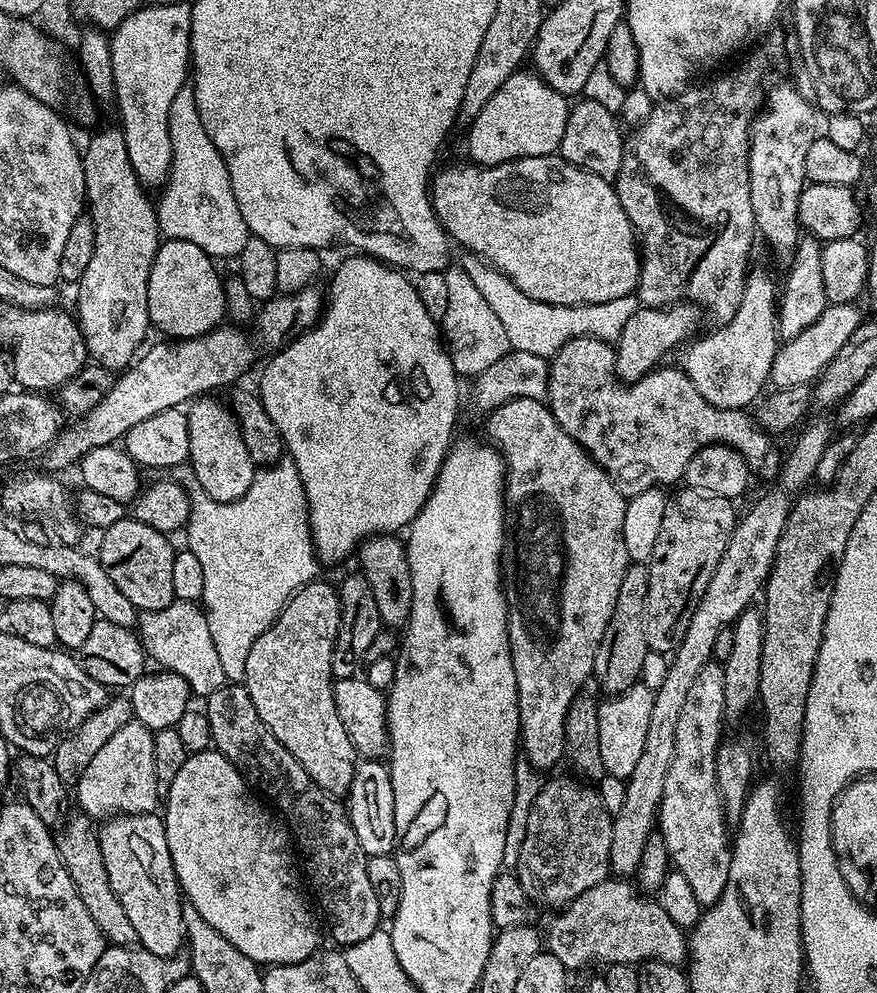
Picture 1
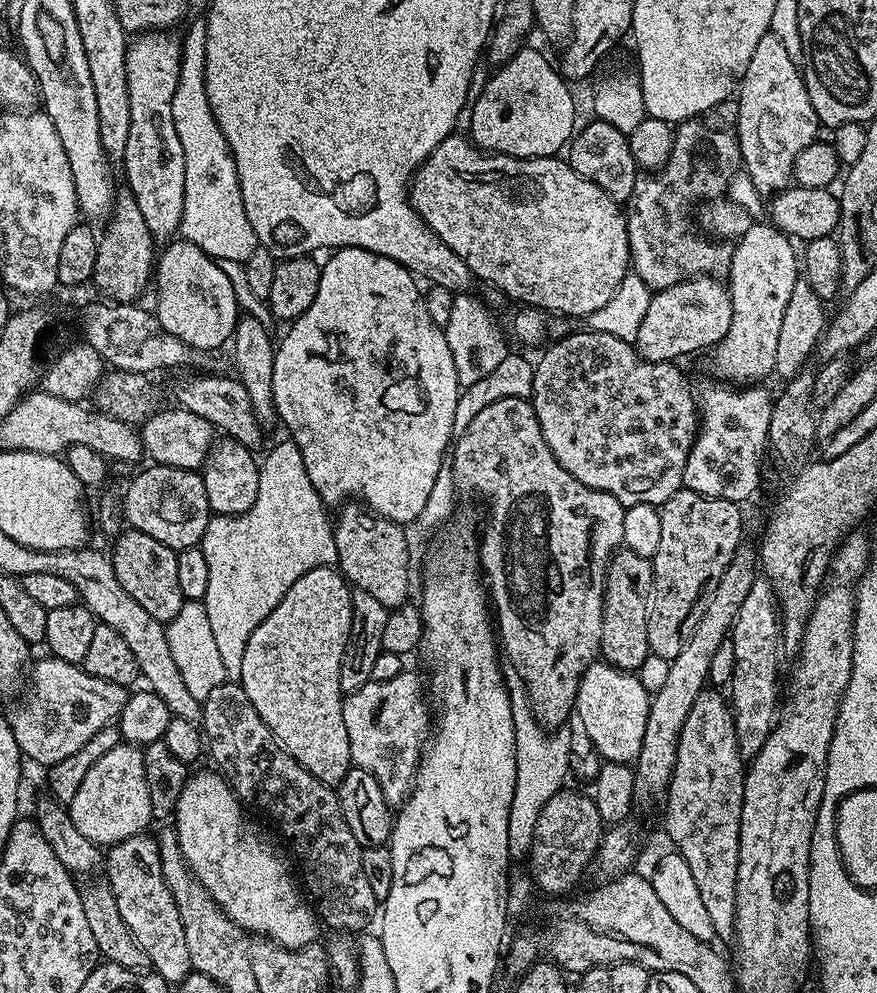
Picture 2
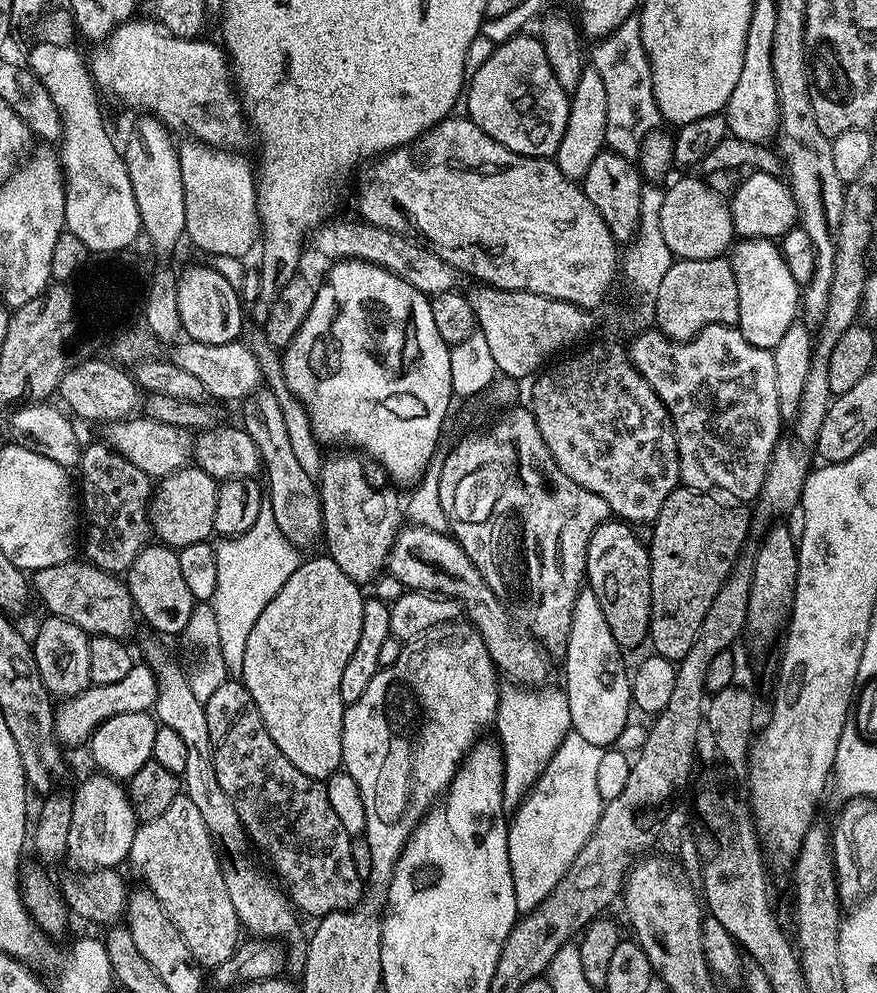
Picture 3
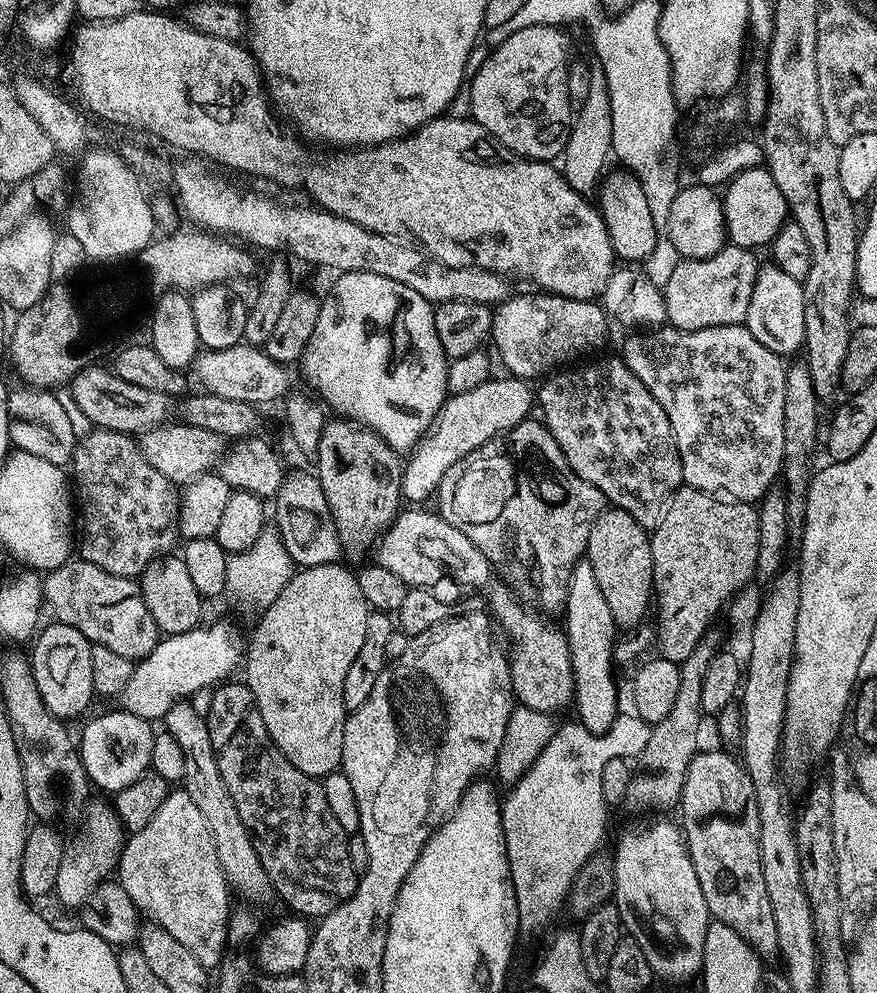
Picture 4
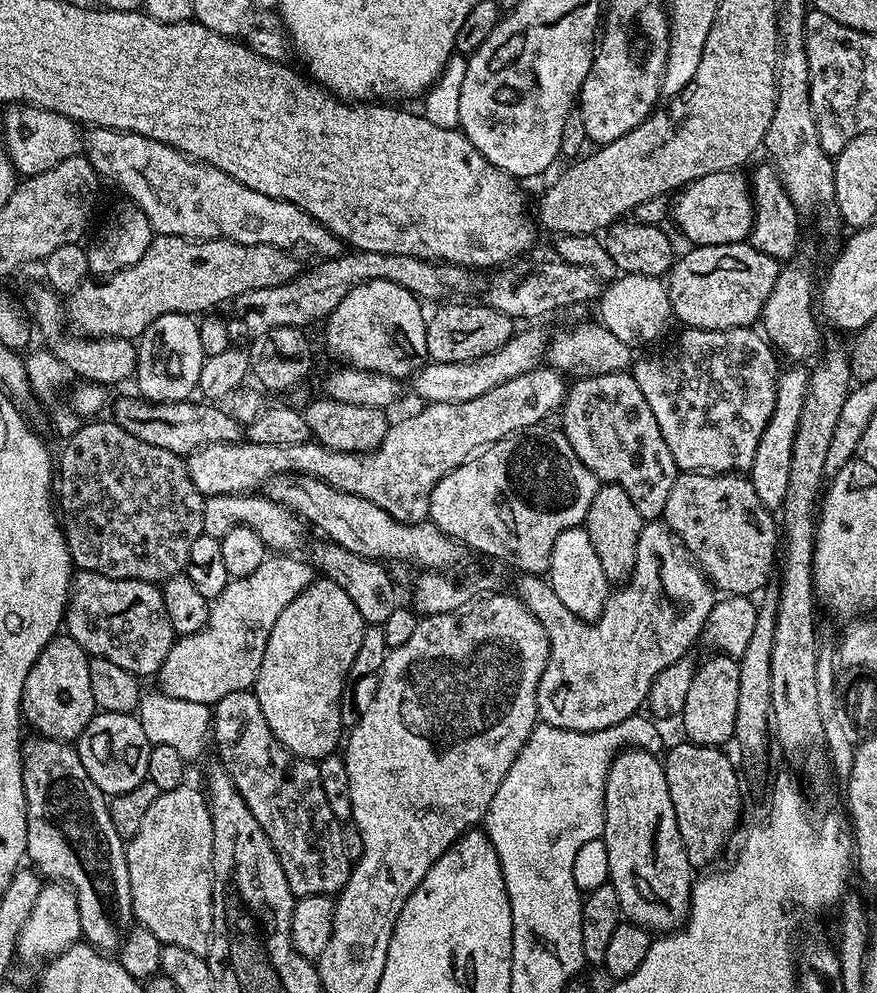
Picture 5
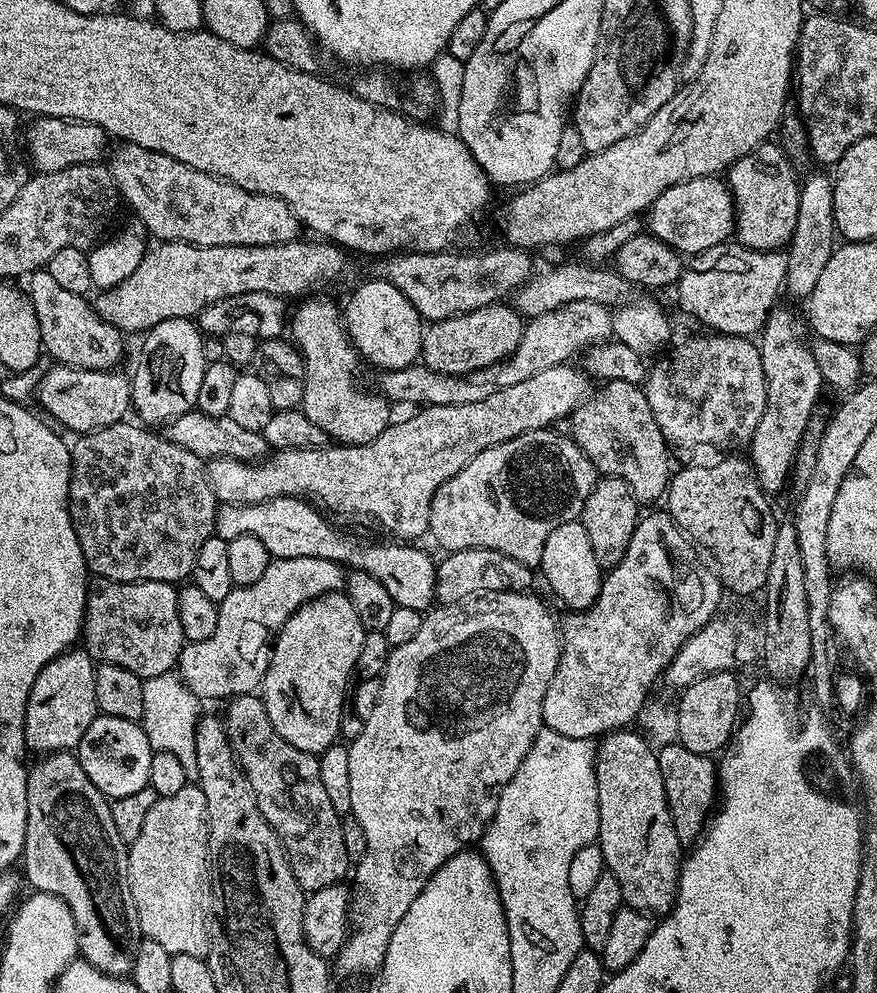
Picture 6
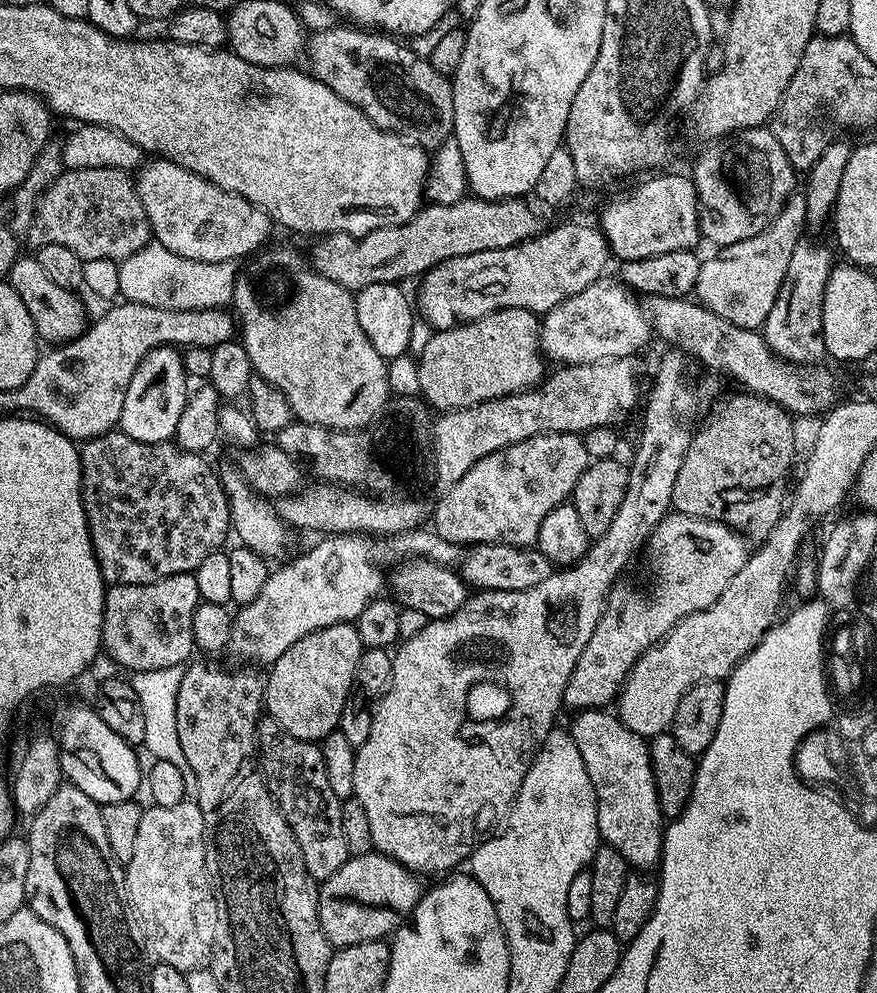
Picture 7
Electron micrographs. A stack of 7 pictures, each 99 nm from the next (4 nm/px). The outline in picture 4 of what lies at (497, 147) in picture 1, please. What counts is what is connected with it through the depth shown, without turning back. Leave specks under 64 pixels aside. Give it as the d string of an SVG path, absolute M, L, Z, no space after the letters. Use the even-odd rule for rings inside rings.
M536 25L508 34L504 41L488 52L490 54L481 62L480 69L473 76L471 73L470 83L467 85L468 100L472 103L471 119L501 149L525 160L555 161L564 150L569 127L574 119L566 90L570 67L568 40L560 32L563 31L554 25Z

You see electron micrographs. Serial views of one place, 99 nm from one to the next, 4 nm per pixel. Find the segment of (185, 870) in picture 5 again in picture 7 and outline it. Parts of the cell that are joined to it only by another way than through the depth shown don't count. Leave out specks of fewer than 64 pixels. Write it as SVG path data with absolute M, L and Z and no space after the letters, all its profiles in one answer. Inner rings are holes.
M185 798L178 802L178 806L148 806L143 811L133 856L124 868L124 889L128 891L128 903L138 925L138 935L153 961L169 964L183 973L209 967L214 938L222 924L222 913L208 871L208 841L204 835L202 810L195 799Z

